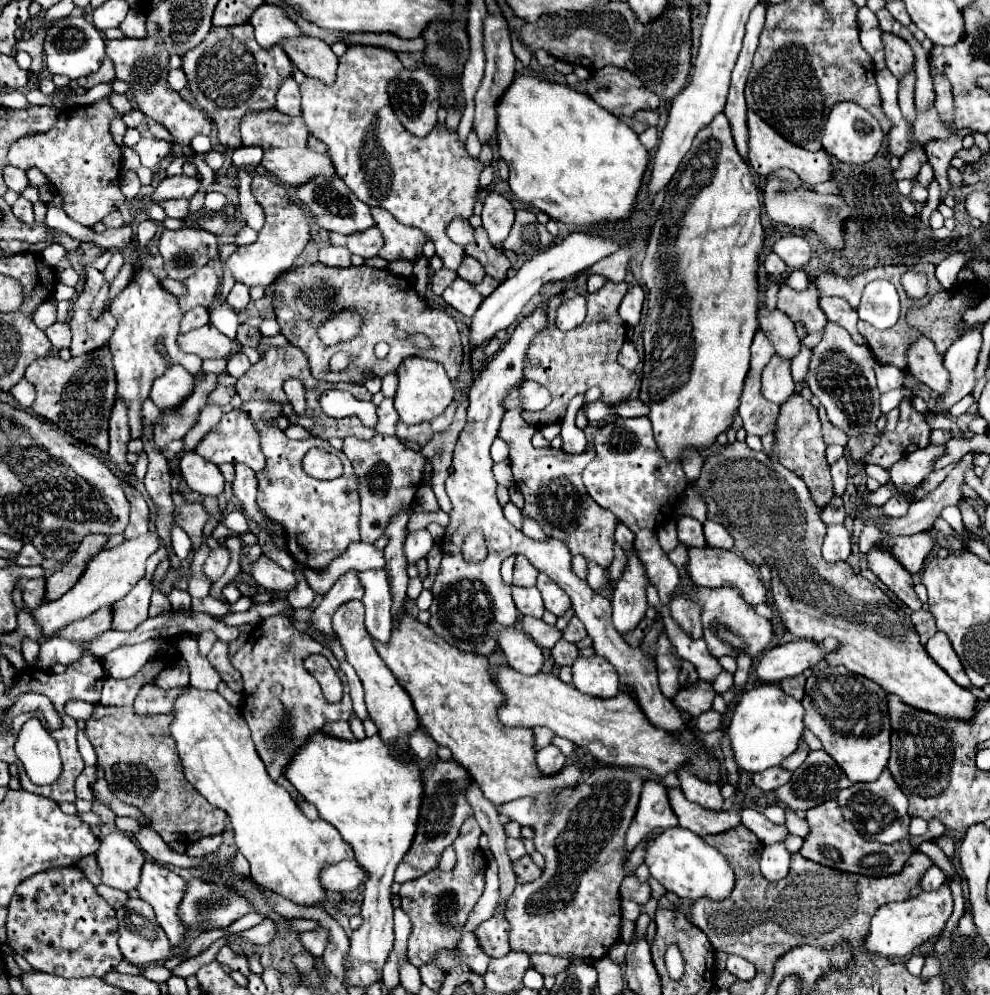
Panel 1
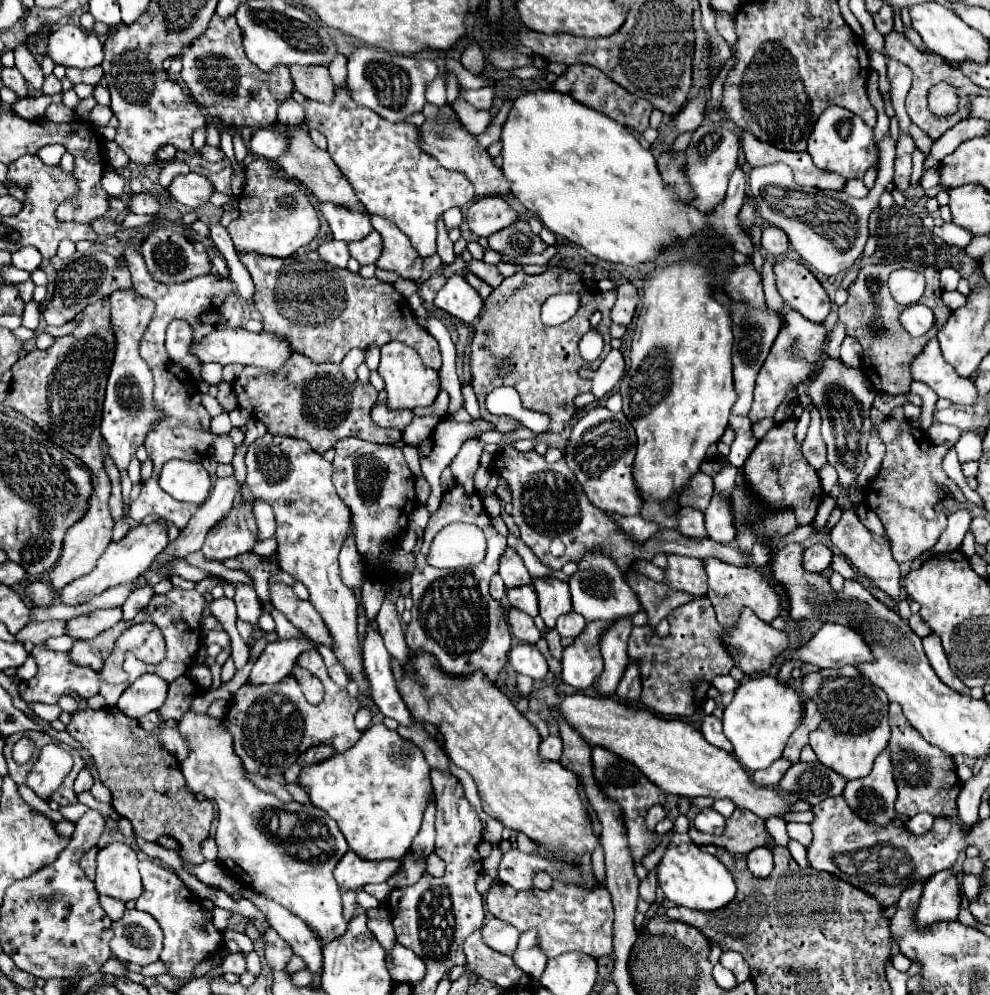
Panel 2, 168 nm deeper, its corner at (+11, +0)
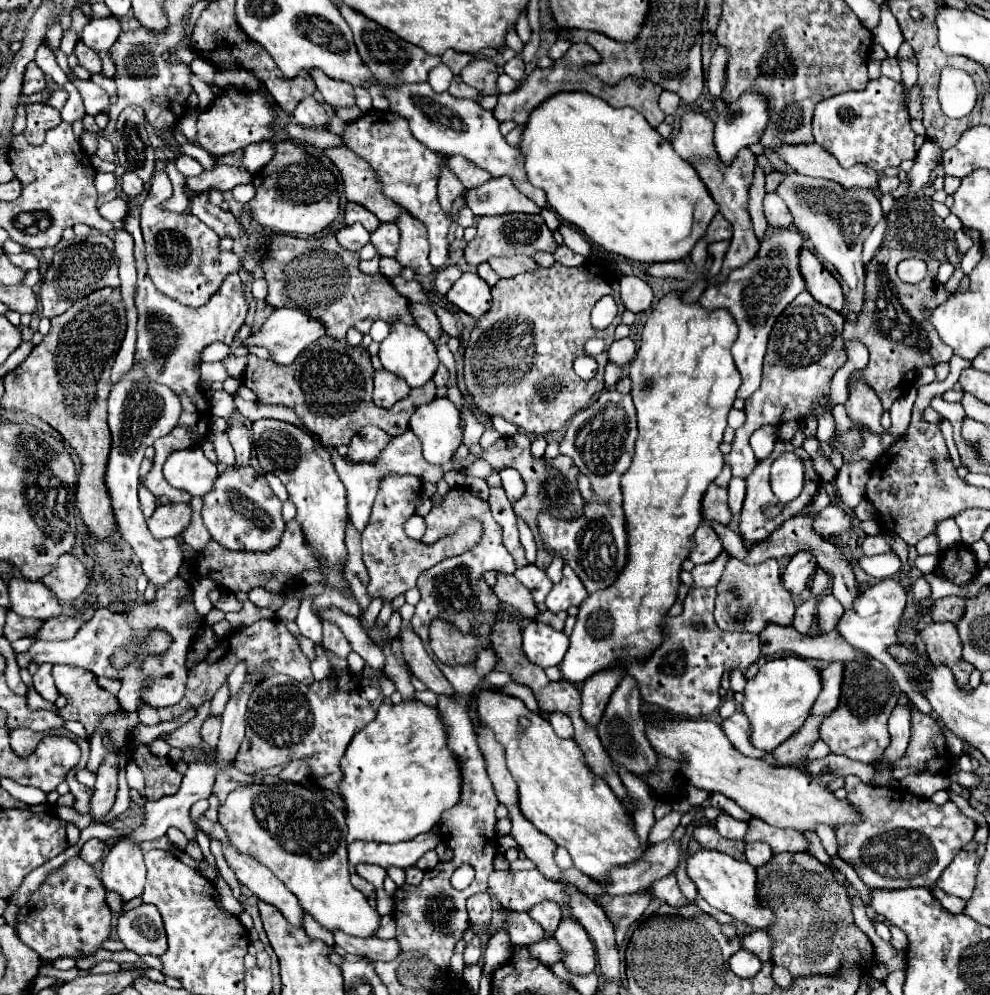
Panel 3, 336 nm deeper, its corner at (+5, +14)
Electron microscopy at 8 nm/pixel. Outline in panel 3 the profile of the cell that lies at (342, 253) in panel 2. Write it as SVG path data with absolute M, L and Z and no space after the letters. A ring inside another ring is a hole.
M360 224L344 226L334 236L336 236L338 244L342 248L346 248L346 250L360 250L370 240L370 232L364 226L360 226Z

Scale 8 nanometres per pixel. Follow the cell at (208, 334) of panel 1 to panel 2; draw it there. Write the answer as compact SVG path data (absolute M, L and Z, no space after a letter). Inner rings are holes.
M244 328L240 330L214 330L210 332L200 344L190 344L190 352L194 356L198 356L202 362L220 362L222 366L226 364L244 364L244 366L258 366L266 372L278 372L278 368L290 358L292 348L290 344L286 344L286 340L282 340L282 336L270 336L268 332L260 330L260 332L246 332Z

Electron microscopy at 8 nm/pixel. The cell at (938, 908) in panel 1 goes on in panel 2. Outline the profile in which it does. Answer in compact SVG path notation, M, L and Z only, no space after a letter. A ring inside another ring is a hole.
M952 870L934 874L924 884L924 894L916 912L918 928L926 928L934 922L956 920L962 904L962 886Z

